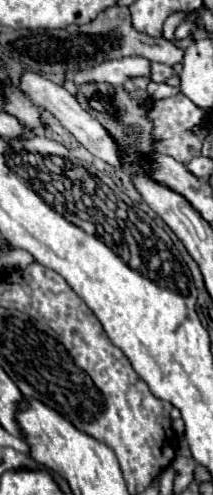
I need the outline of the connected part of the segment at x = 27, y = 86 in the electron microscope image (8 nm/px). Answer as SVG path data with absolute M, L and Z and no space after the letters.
M25 72L25 76L21 78L21 90L31 98L31 102L43 110L49 110L95 158L101 158L105 160L107 164L111 164L113 168L121 170L121 148L117 144L117 140L107 132L107 128L97 120L93 118L87 110L83 110L79 106L79 102L63 88L63 86L57 86L53 84L51 80L45 80L43 76L35 74L35 72Z

